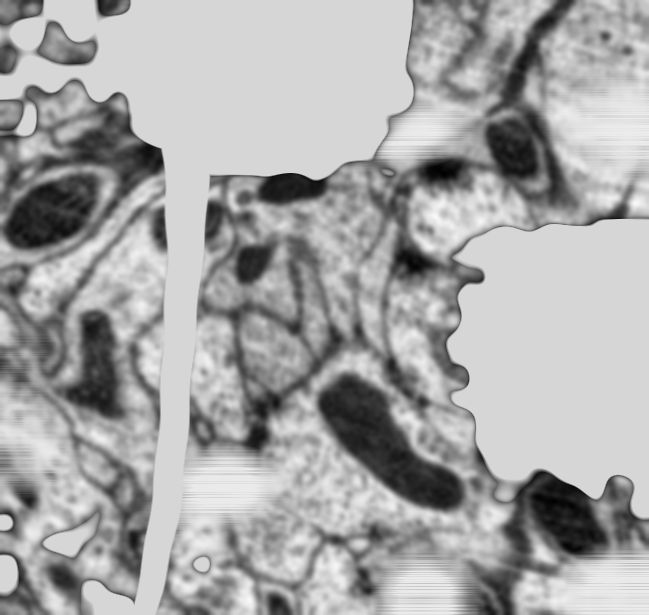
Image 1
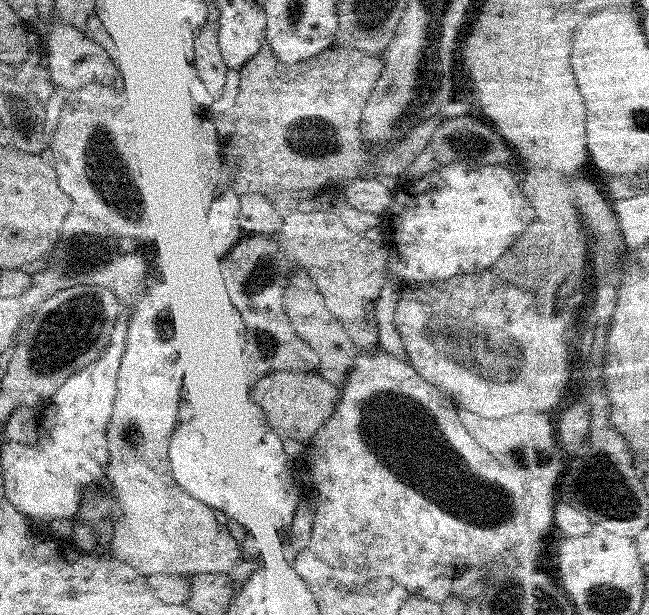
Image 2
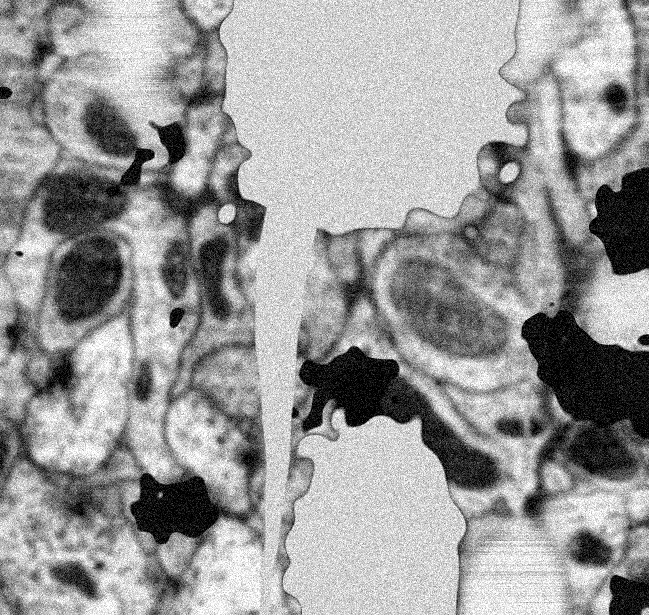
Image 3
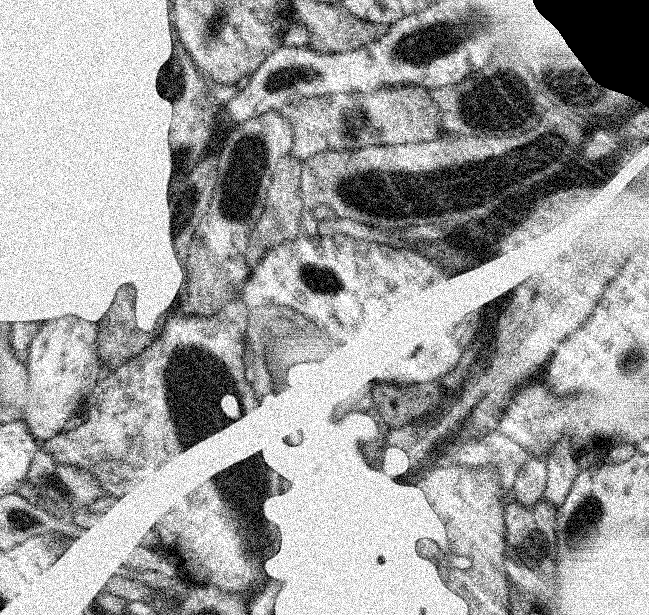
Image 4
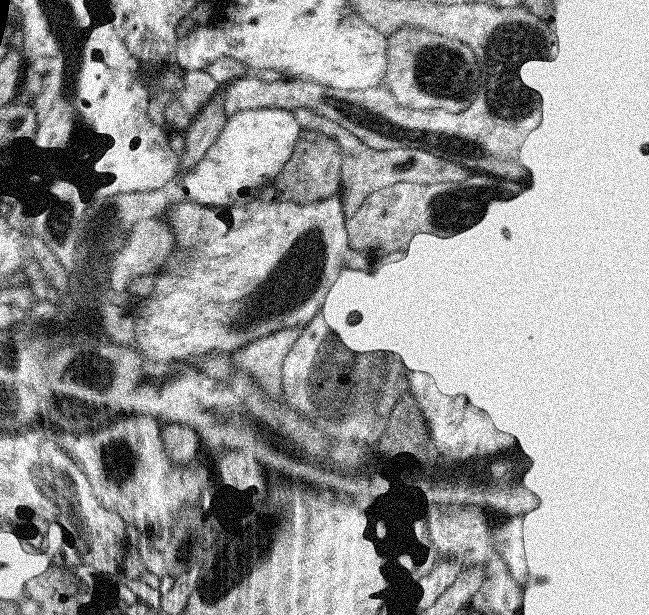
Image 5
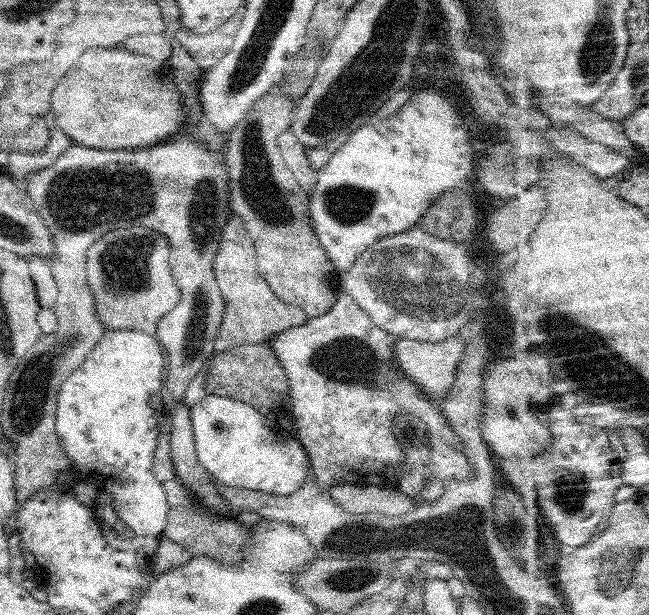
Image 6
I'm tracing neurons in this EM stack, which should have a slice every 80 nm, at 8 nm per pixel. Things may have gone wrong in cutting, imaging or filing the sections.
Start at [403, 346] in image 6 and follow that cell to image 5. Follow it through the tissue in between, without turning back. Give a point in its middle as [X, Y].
[263, 357]

